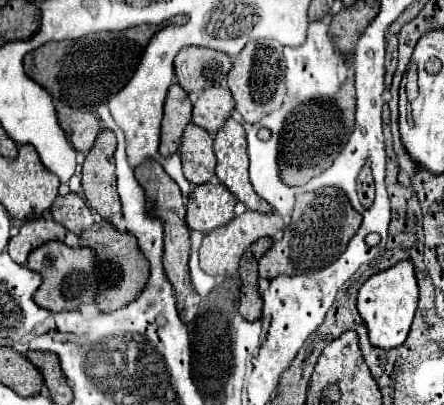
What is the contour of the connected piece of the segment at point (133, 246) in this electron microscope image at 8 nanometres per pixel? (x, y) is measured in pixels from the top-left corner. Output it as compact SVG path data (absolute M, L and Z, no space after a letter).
M97 222L81 234L81 246L89 246L91 250L97 252L99 268L101 268L101 272L107 274L105 282L101 282L101 286L99 286L99 296L97 296L97 304L101 310L105 310L105 312L117 310L117 308L129 304L131 300L135 300L137 294L145 288L147 278L149 278L149 262L143 256L143 252L139 250L137 238L133 234L119 232L109 222Z

